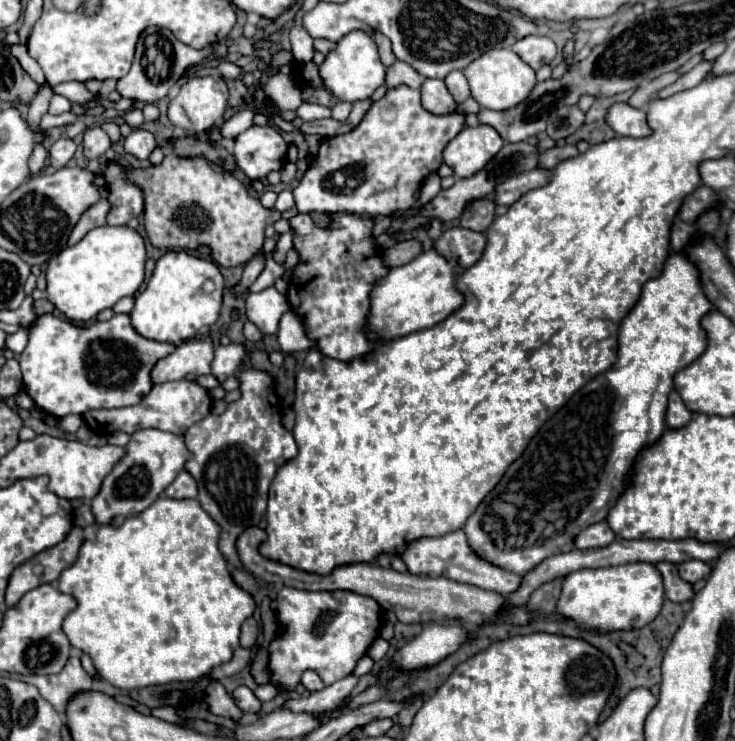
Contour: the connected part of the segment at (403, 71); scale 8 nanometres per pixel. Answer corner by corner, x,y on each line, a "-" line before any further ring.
395,61
389,69
387,69
387,87
399,87
399,85
407,85
411,89
419,89
421,83
425,81
425,77
421,77
411,65
403,63
403,61

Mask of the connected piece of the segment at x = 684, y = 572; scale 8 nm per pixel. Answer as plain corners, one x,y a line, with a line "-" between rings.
693,559
693,561
685,561
685,563
677,565
677,567
679,567
679,575
681,575
681,579
685,579
687,583
697,583
699,579
703,579
703,577
711,571
707,563
697,561
697,559

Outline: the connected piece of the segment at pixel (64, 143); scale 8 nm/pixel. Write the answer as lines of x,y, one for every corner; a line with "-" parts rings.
65,137
65,139
55,141
53,147
51,147
51,151
49,151
49,161
51,161
51,165
53,165
55,169
65,167
65,163
73,157
75,149
77,149
77,145
75,145
73,139
67,139
67,137

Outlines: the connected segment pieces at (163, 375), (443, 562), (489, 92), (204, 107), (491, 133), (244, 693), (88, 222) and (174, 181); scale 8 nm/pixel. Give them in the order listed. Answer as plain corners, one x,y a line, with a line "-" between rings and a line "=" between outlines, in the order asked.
199,337
189,339
181,343
175,353
161,359
153,371
151,379
153,383
165,383
165,381
177,381
187,375
207,375
209,365
213,361
213,341
211,337
=
461,529
447,533
443,537
435,537
435,539
433,537
421,537
417,541
411,541
409,545
405,545
401,559
405,561
407,569
413,575
441,575
441,577
449,577
449,579
459,581
459,583
469,583
469,585
475,585
475,587
481,587
481,589
497,591
501,595
515,593
521,587
521,581
523,581
523,575
509,573
509,571
499,569
499,567
483,561
481,557
477,557
473,553
473,549
469,547
465,533
=
491,49
483,53
479,59
475,59
463,73
469,81
471,97
481,107
491,111
505,111
519,105
521,101
525,101
525,97
531,93
531,89
537,83
535,71
529,65
525,65
521,57
517,57
511,49
=
193,77
171,99
169,121
187,133
203,133
223,119
223,113
227,109
227,99
229,99
229,89
227,89
225,79
221,79
221,77
=
489,125
463,127
443,151
443,161
457,177
471,177
481,171
503,147
501,135
=
243,685
237,687
233,691
233,699
235,699
237,707
245,713
257,713
261,709
261,701
253,695
253,691
249,687
243,687
=
105,199
97,201
95,205
91,205
91,207
81,215
79,223
73,227
73,231
71,231
71,235
69,235
69,245
79,243
79,241
85,237
87,231
105,225
107,211
109,211
109,201
105,201
=
167,153
161,165
151,165
149,169
129,169
129,179
143,189
145,197
145,229
151,243
159,249
197,249
199,245
209,245
213,249
213,259
223,267
235,267
247,263
265,243
265,229
281,219
281,213
261,205
259,197
251,195
249,187
237,181
229,171
211,171
205,157
177,157

